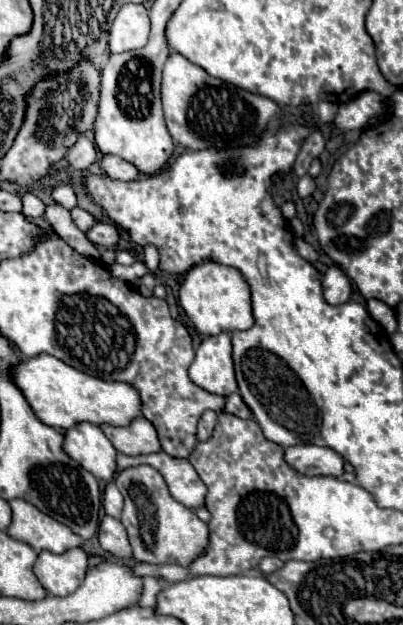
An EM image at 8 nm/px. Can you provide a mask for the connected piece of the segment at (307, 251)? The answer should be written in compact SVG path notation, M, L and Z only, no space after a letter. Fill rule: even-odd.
M296 238L294 240L294 247L295 251L304 259L308 261L317 261L318 260L318 253L305 242L302 238Z

